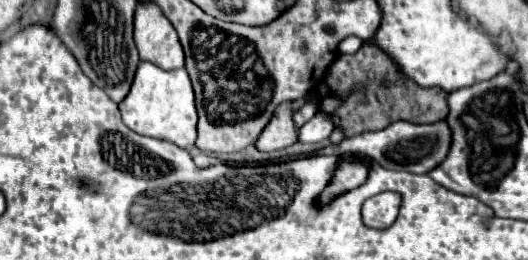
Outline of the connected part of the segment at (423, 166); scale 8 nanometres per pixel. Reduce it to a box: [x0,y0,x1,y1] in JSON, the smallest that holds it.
[324,119,452,175]

